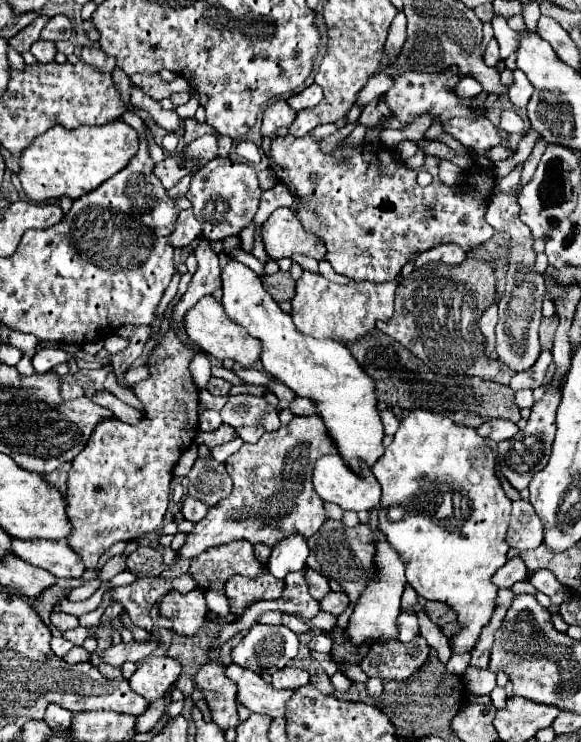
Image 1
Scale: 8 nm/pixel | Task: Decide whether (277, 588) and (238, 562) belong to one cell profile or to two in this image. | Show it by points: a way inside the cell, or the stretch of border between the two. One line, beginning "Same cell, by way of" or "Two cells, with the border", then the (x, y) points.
Two cells, with the border (223, 589), (231, 575), (241, 574), (247, 577), (259, 577), (261, 575), (260, 565)

